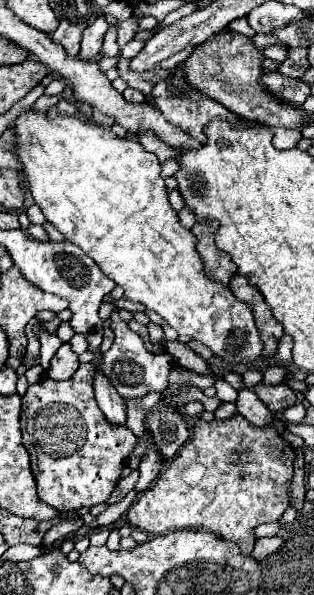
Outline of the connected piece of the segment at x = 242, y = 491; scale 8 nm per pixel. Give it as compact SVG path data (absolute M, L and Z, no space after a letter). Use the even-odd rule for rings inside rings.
M238 412L226 420L204 422L198 418L190 430L190 440L156 478L156 484L130 506L130 526L152 536L186 528L208 530L250 554L256 542L254 526L276 522L288 508L294 450L284 434L286 424L278 418L262 428L250 424Z

